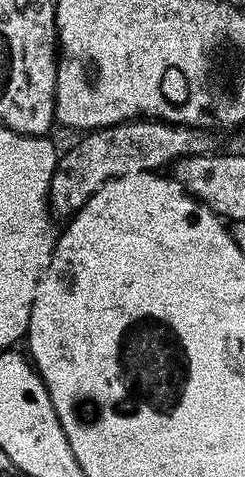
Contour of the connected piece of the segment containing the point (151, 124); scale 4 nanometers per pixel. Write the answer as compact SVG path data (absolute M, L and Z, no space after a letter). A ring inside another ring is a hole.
M137 119L123 121L117 125L107 125L104 129L85 132L84 137L68 154L56 162L52 176L50 209L57 218L71 218L96 194L107 181L118 179L131 173L160 171L183 157L194 154L205 155L216 148L217 137L211 130L191 129L186 125L171 125L169 121Z

